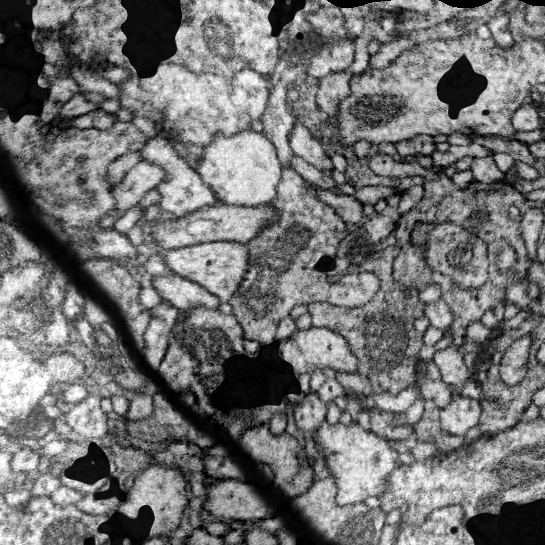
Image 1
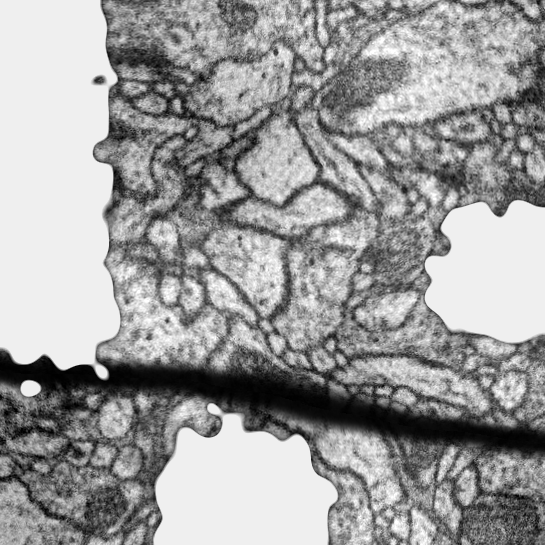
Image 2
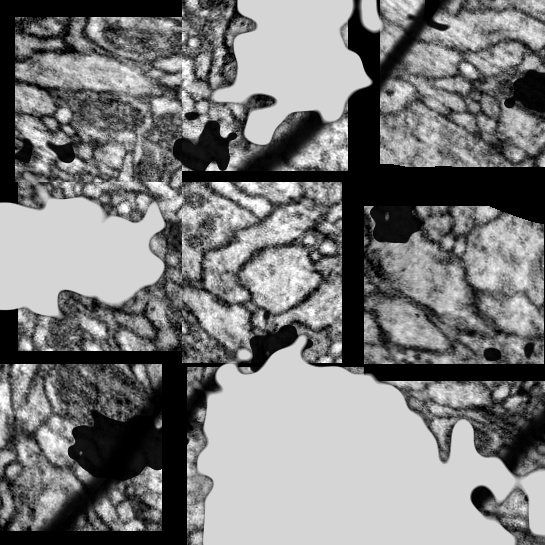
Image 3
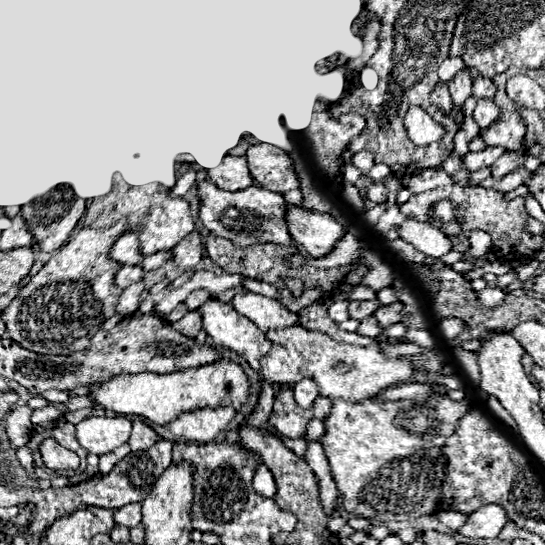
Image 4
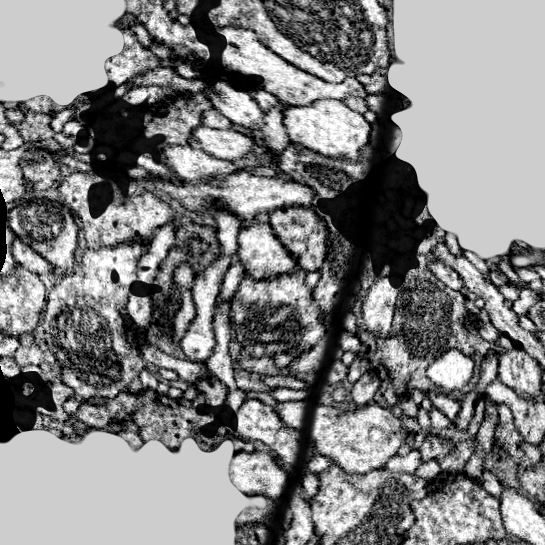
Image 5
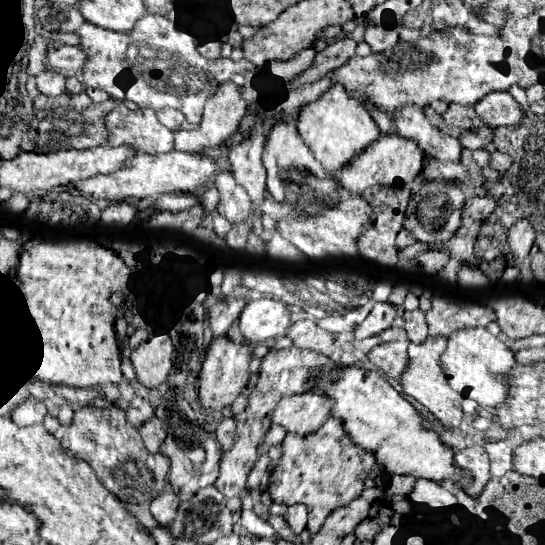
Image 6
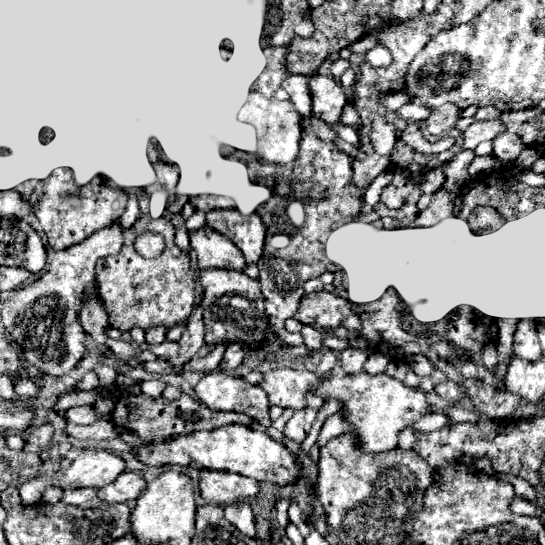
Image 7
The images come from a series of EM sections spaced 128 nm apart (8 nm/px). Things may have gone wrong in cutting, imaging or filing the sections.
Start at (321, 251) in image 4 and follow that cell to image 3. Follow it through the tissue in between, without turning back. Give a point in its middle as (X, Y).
(233, 326)

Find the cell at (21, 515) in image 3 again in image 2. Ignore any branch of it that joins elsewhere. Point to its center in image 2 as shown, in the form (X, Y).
(256, 264)

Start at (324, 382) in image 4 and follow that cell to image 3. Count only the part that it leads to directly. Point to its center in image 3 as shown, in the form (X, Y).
(279, 278)

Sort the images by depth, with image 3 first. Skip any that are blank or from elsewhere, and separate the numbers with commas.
3, 6, 2, 1, 7, 5, 4

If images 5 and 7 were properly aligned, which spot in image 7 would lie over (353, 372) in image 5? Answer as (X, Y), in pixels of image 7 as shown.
(337, 344)

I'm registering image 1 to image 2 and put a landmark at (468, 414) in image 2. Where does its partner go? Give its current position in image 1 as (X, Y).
(421, 426)

